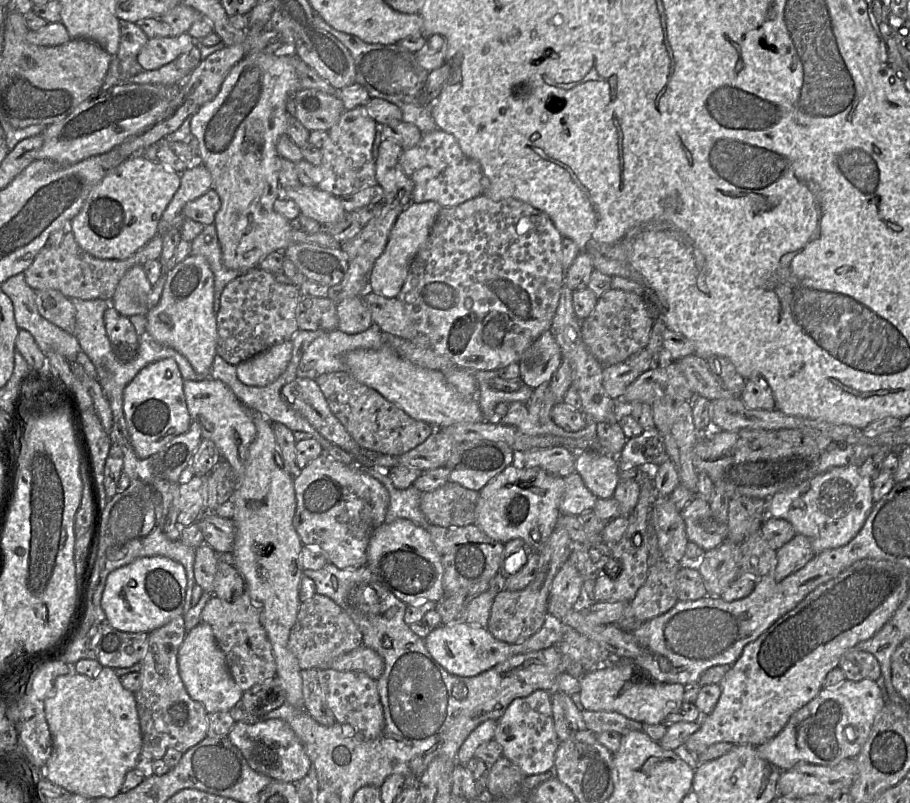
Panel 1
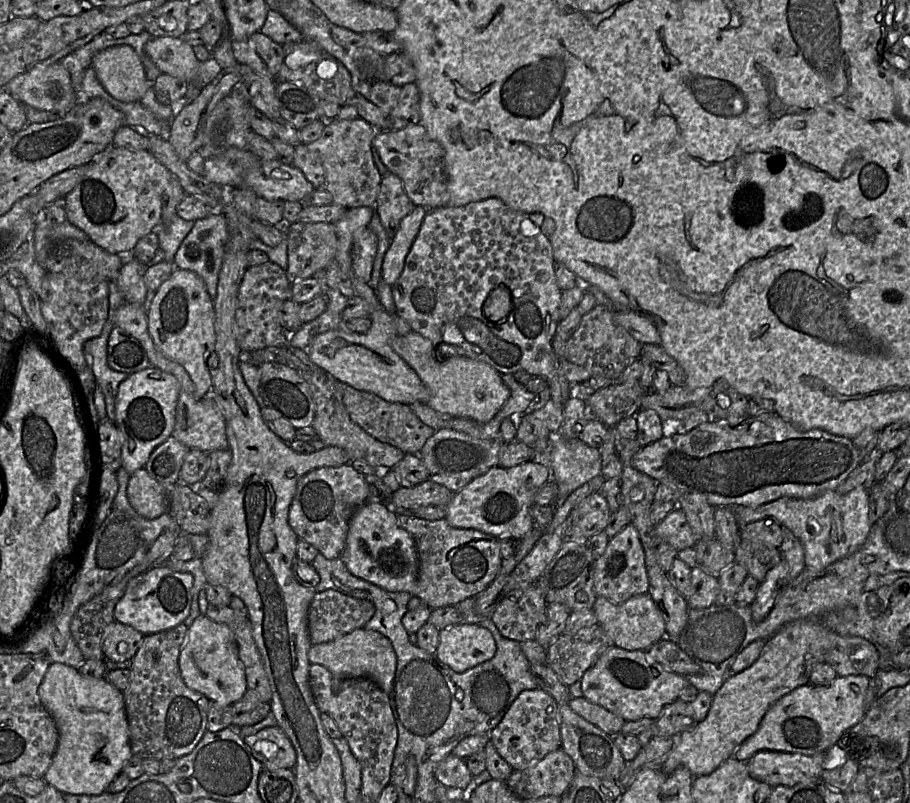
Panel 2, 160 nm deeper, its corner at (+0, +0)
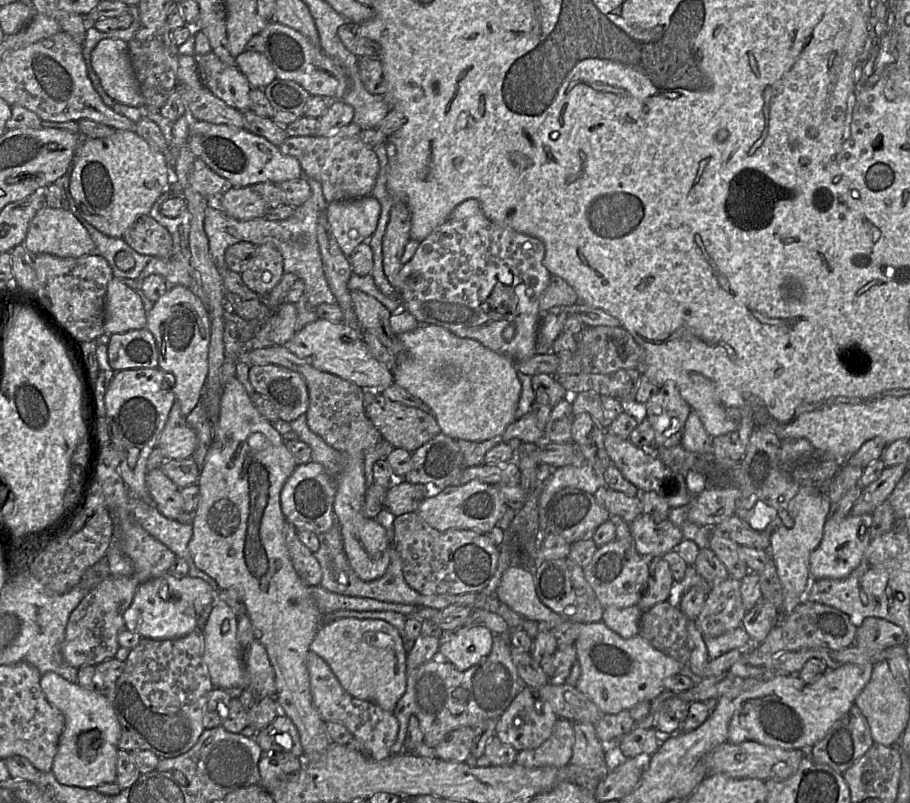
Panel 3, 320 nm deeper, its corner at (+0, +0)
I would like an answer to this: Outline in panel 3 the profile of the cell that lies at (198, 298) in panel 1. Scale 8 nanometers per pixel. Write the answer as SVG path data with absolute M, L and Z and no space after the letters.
M184 286L169 287L147 314L146 328L153 334L158 349L158 367L175 377L173 392L183 416L199 403L208 375L210 323L202 301Z

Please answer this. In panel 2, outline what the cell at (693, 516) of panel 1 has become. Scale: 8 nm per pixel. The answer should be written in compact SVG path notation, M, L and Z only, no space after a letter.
M681 508L671 511L655 526L655 536L658 541L669 543L677 551L695 547L698 542Z

